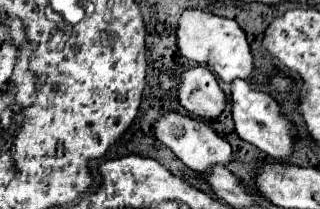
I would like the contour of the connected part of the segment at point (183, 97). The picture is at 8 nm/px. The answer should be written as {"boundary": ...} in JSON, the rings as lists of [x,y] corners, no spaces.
{"boundary":[[[204,66],[186,70],[176,94],[188,112],[204,120],[218,118],[226,108],[226,94],[220,90],[216,76]]]}

